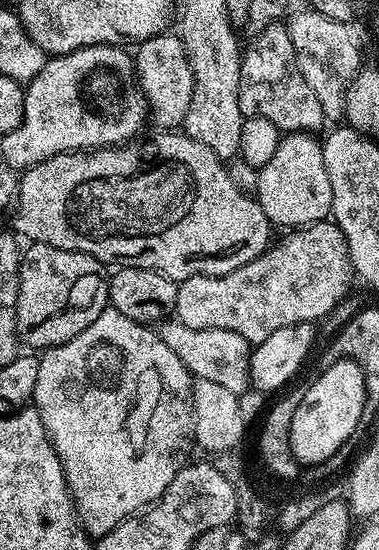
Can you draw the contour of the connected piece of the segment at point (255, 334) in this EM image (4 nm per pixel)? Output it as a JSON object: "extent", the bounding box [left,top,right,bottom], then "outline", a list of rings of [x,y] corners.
{"extent":[174,219,352,345],"outline":[[[329,219],[318,221],[317,224],[311,224],[304,228],[291,231],[282,241],[271,243],[264,254],[260,254],[252,262],[248,262],[244,266],[240,266],[240,270],[232,270],[232,274],[224,274],[223,276],[193,276],[178,284],[178,293],[176,294],[176,306],[174,307],[174,316],[184,326],[188,326],[192,330],[204,330],[205,328],[219,328],[220,330],[232,330],[236,334],[240,334],[251,345],[264,342],[264,338],[268,338],[268,334],[272,334],[272,330],[280,330],[284,326],[292,326],[293,324],[308,324],[318,322],[321,316],[326,316],[342,299],[346,296],[346,291],[350,288],[350,276],[352,280],[352,269],[350,266],[350,255],[348,254],[348,242],[344,238],[344,234],[338,228],[338,225]]]}

